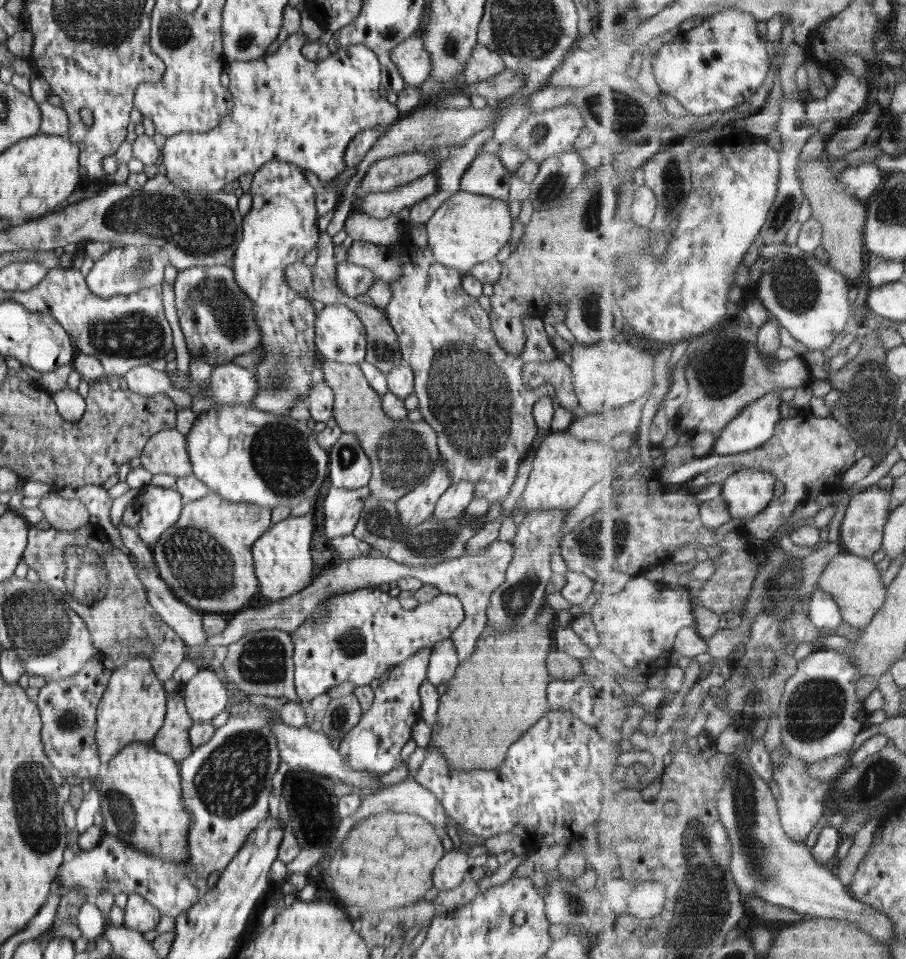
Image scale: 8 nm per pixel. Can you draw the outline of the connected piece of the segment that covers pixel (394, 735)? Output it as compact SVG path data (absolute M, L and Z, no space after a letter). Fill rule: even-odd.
M421 648L412 657L396 665L375 689L375 697L367 712L339 742L340 756L354 769L387 774L403 764L401 752L412 737L412 728L420 720L420 685L427 679L431 648Z

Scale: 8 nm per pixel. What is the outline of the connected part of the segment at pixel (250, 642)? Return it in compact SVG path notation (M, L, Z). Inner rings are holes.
M258 630L244 634L237 642L227 646L223 666L230 681L248 695L284 696L290 701L298 700L294 684L293 642L290 634L282 630Z

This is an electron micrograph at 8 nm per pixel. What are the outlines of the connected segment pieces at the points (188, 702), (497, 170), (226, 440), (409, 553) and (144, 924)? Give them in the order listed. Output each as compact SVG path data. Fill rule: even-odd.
M200 668L198 674L183 685L185 706L193 723L210 722L228 704L225 685L214 671Z
M478 154L464 171L460 191L509 201L509 183L514 176L495 154Z
M220 404L215 408L208 410L202 414L197 415L194 424L192 424L192 430L186 434L186 451L188 451L188 457L192 461L192 474L198 477L198 480L206 483L212 492L220 495L224 500L228 500L234 503L242 503L251 506L266 507L269 509L278 508L278 506L288 506L292 508L304 500L314 501L319 494L320 486L328 479L328 466L329 466L329 453L328 450L323 449L318 444L316 434L310 426L306 425L307 422L295 420L290 416L282 416L274 414L272 412L261 411L251 404Z
M371 495L362 506L360 518L352 534L360 540L369 542L386 558L407 566L428 567L428 565L436 565L436 563L440 564L440 562L466 556L466 542L474 538L475 534L478 534L478 531L482 530L484 526L484 517L466 518L460 514L458 518L450 518L444 523L438 521L436 517L429 517L420 525L412 527L409 532L403 532L402 525L400 525L400 511L396 509L396 503Z
M130 893L124 910L126 927L145 933L156 930L158 922L160 922L160 910L139 894Z

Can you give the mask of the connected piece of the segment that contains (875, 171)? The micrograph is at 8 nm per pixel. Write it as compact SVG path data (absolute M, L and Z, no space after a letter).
M876 163L853 166L846 169L840 176L847 190L857 198L865 200L884 184L886 172Z

